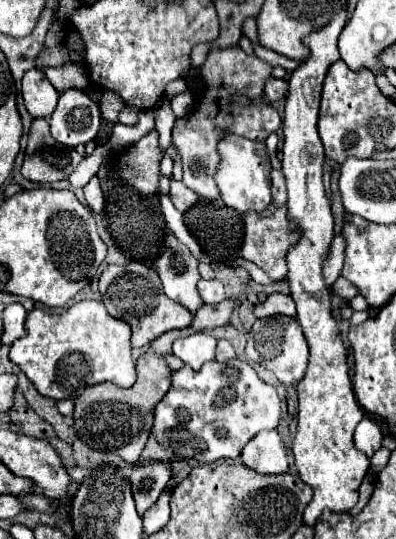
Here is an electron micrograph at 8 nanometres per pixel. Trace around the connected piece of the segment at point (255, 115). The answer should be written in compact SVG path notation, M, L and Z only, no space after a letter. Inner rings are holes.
M229 47L229 49L213 49L203 65L203 77L207 81L207 93L203 97L203 103L199 109L189 112L187 117L177 119L173 127L173 143L177 145L181 159L183 159L183 183L193 189L197 195L201 195L205 201L219 199L219 189L215 187L213 173L219 161L217 155L217 131L227 129L247 139L263 141L269 133L277 131L281 125L279 113L263 103L263 85L271 77L271 65L261 61L255 55L247 55L241 47ZM239 91L255 101L251 107L241 107L237 103L231 103L231 93Z

